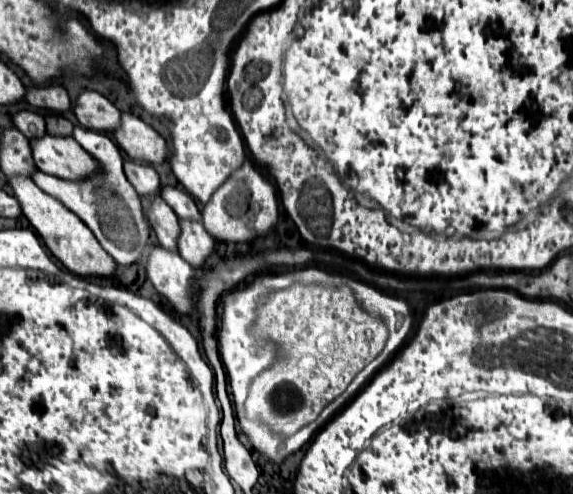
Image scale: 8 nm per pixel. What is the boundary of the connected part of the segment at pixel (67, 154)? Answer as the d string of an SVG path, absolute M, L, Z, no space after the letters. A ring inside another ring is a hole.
M45 135L31 141L35 165L43 173L53 173L53 177L81 181L81 177L91 177L101 169L73 137L53 137Z

